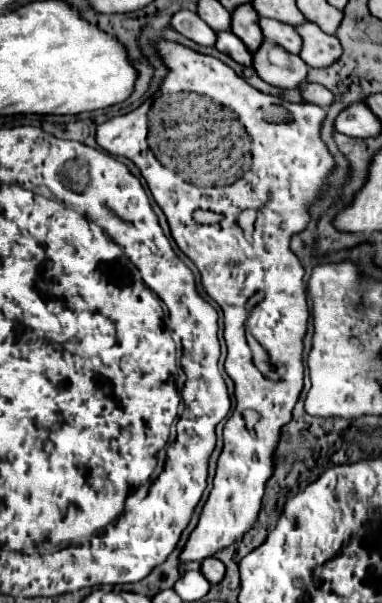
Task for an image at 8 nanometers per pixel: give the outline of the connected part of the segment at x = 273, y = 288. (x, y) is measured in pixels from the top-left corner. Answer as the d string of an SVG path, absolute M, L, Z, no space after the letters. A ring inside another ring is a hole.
M155 41L155 51L169 69L159 83L159 93L193 91L211 97L213 101L221 101L237 115L253 143L253 163L241 179L229 187L195 187L183 183L179 175L163 167L147 145L147 111L152 99L127 115L117 115L97 127L97 143L107 153L127 157L139 167L155 203L163 209L169 221L171 237L199 269L205 293L223 309L223 337L227 343L225 371L235 381L237 407L223 427L223 451L217 461L213 489L203 505L199 523L181 553L183 561L203 561L219 549L235 543L257 521L265 483L273 475L273 451L281 427L291 421L291 411L303 389L303 337L307 333L309 307L303 285L305 271L297 255L291 253L289 241L291 235L307 227L307 207L325 189L325 177L333 169L333 157L319 139L319 127L325 119L325 109L319 105L289 105L281 97L271 97L251 87L219 59L173 41ZM195 209L217 211L223 213L225 219L215 225L199 225L191 217ZM247 209L257 211L251 239L245 237L237 223L237 215ZM257 291L263 293L263 299L247 309L249 299ZM245 327L251 329L269 353L271 363L285 369L279 381L267 379L253 365L251 349L245 341ZM245 411L261 415L255 423L255 437L245 425Z

